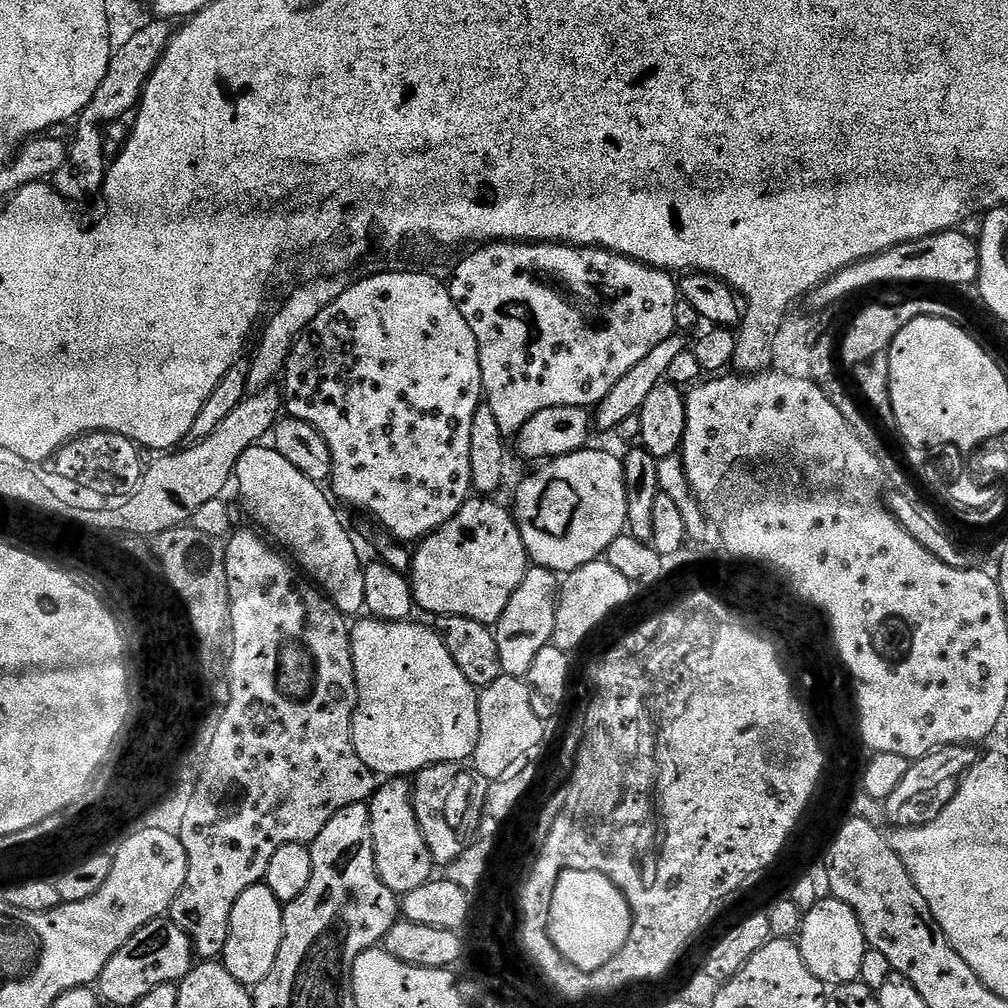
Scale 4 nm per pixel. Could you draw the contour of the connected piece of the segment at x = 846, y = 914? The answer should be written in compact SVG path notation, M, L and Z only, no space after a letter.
M829 898L803 913L798 943L802 962L806 962L810 974L814 974L814 978L821 980L825 986L854 984L859 981L862 958L867 954L869 946L862 934L858 914L854 914L846 902Z

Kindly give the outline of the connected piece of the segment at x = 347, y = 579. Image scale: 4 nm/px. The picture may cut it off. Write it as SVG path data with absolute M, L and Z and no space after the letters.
M268 450L257 454L256 481L242 485L240 496L249 514L265 528L263 531L281 549L288 548L287 555L299 565L303 575L331 599L332 605L345 618L356 618L365 611L364 564L356 553L355 542L348 537L336 513L337 505L330 499L329 493L320 488L323 487L317 481L306 478L302 470L290 466L282 454Z

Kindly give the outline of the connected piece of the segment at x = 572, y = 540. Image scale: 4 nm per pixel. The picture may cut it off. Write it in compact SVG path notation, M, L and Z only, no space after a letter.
M595 446L541 463L533 476L516 488L514 517L535 567L567 574L601 559L614 538L625 535L626 482L624 461L612 452L599 452Z

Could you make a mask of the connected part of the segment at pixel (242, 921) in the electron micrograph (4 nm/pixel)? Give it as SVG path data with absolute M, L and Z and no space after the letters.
M263 882L255 884L253 888L242 894L242 898L238 898L238 902L234 902L234 910L230 914L230 934L226 938L222 957L224 969L230 974L234 974L234 978L239 984L245 986L260 984L262 978L266 978L266 974L270 974L270 970L274 970L274 962L278 958L278 950L282 946L283 933L284 908L280 900L274 898L274 894L268 889L267 884Z

